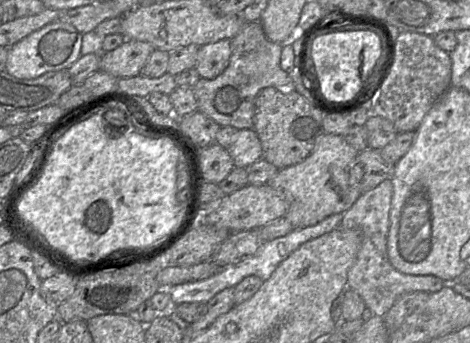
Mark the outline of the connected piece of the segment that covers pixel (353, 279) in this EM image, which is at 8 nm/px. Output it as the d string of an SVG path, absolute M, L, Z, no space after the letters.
M391 178L383 180L375 188L364 192L344 212L339 227L357 229L362 235L361 247L354 264L348 271L348 287L355 290L364 300L369 316L384 317L395 301L403 294L413 291L437 292L447 282L435 275L413 275L398 271L390 262L387 239L390 227L390 209L393 195Z

